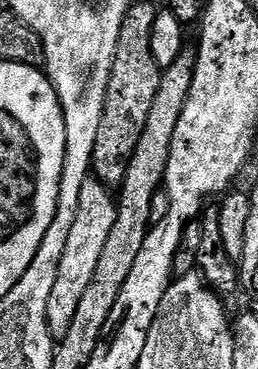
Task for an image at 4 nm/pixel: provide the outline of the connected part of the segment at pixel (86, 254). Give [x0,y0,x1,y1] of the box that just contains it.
[46,177,116,341]

